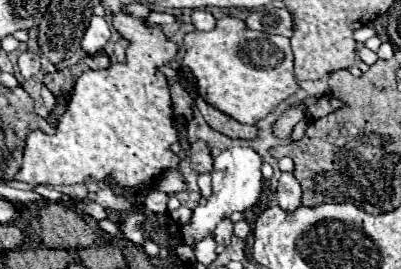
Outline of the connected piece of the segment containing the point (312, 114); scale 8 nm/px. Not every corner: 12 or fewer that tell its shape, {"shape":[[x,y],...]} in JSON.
{"shape":[[320,97],[308,107],[306,117],[318,119],[342,107],[334,97]]}

